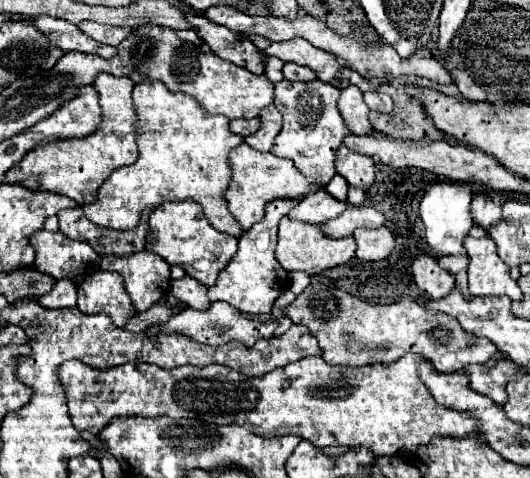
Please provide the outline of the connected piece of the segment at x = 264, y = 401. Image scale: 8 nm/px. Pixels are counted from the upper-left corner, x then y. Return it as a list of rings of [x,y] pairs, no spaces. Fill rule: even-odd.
[[[405,355],[391,365],[365,365],[365,367],[341,367],[329,365],[321,357],[303,357],[285,367],[277,367],[263,377],[247,377],[235,369],[223,365],[209,367],[175,367],[161,369],[157,365],[131,361],[125,365],[95,369],[83,361],[71,359],[65,361],[57,377],[63,385],[71,421],[77,431],[91,431],[97,435],[113,417],[191,417],[215,425],[241,425],[253,431],[255,435],[277,437],[277,435],[299,435],[301,439],[313,443],[315,447],[355,447],[363,445],[375,451],[377,455],[395,455],[399,449],[413,451],[417,445],[427,445],[429,439],[437,437],[479,437],[485,441],[475,419],[467,413],[447,409],[439,405],[427,387],[419,379],[419,355]]]

